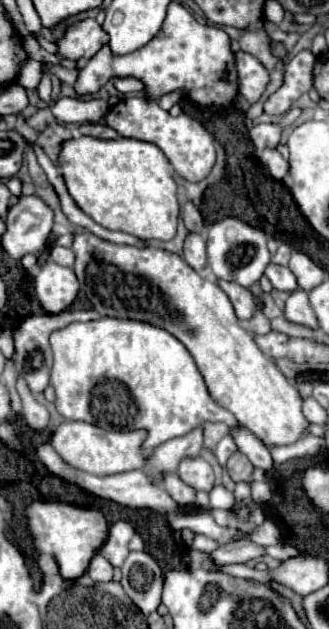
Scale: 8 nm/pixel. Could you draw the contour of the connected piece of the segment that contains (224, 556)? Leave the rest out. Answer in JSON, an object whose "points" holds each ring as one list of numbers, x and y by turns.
{"points":[[240,540,240,542,230,542,224,546,218,546,216,550,208,552,208,556,212,558,212,562,216,566,224,566,224,564,240,564,240,562,248,562,256,556,262,556,264,550,262,546,254,546,254,542,250,540]]}

